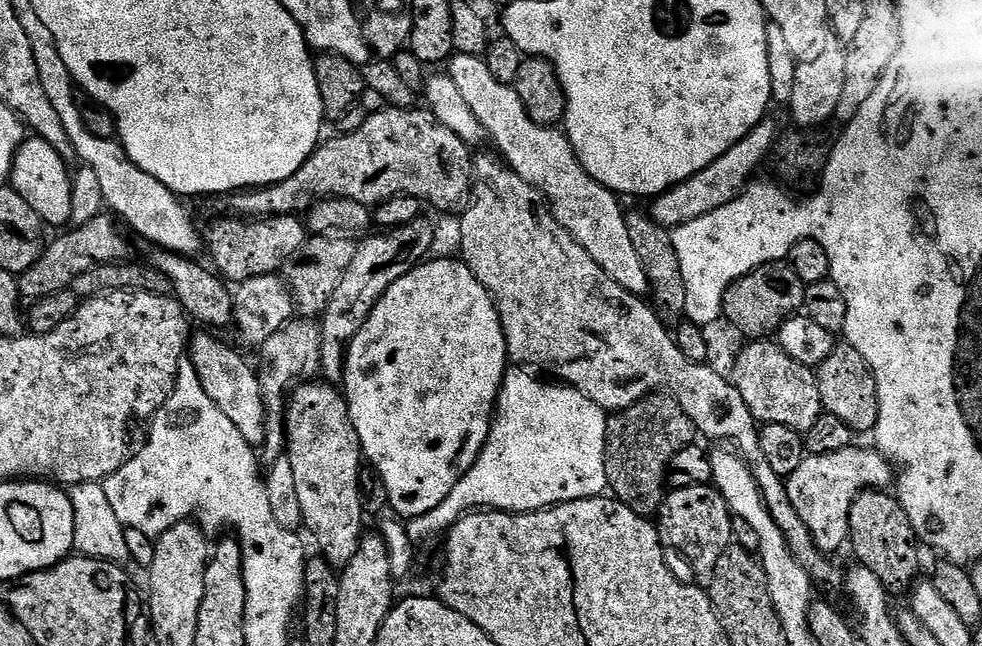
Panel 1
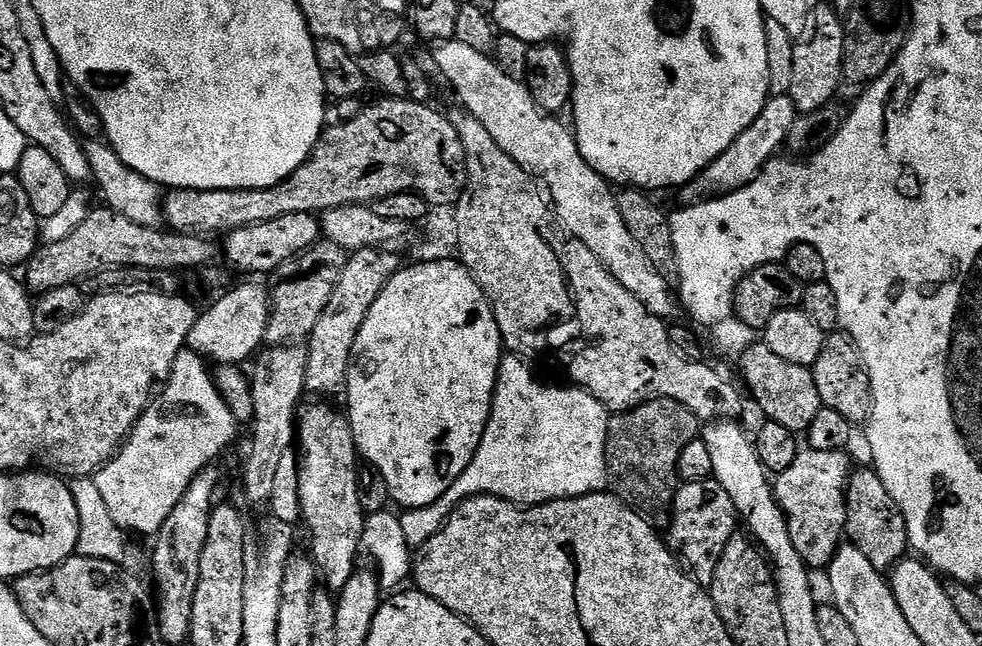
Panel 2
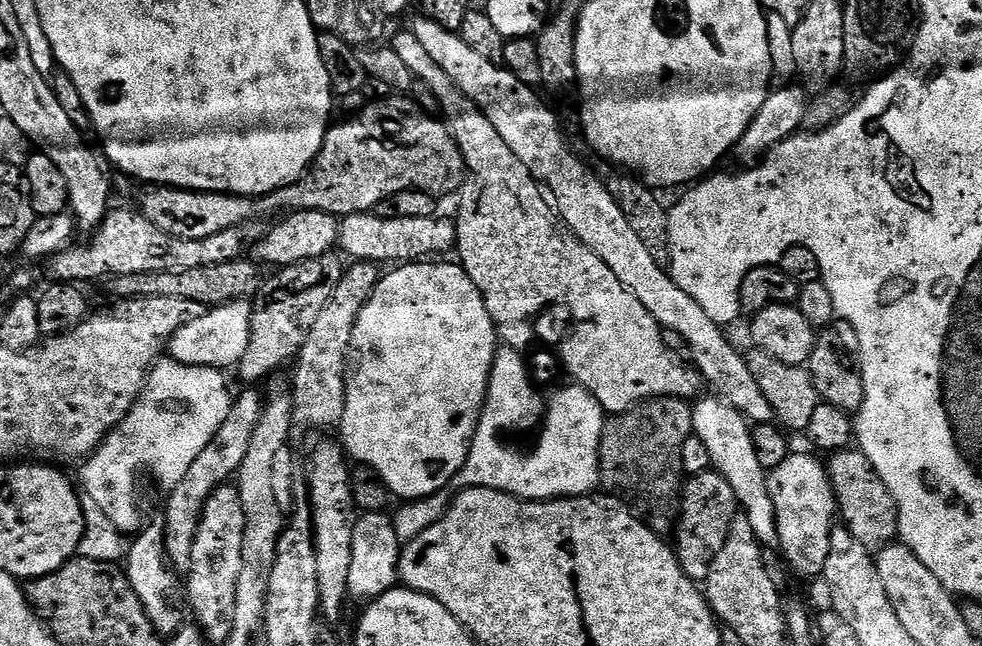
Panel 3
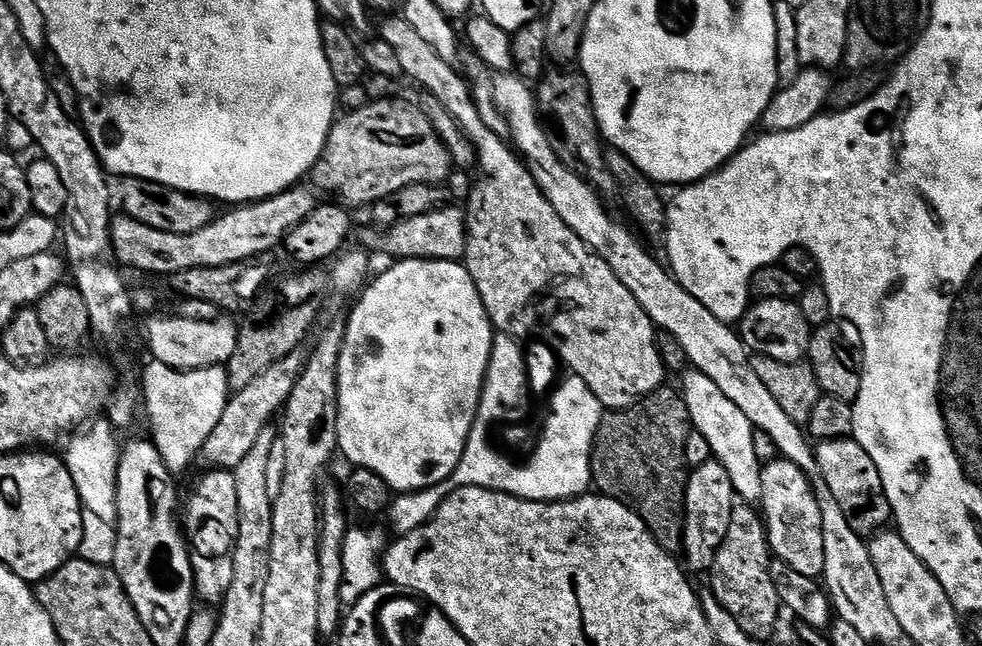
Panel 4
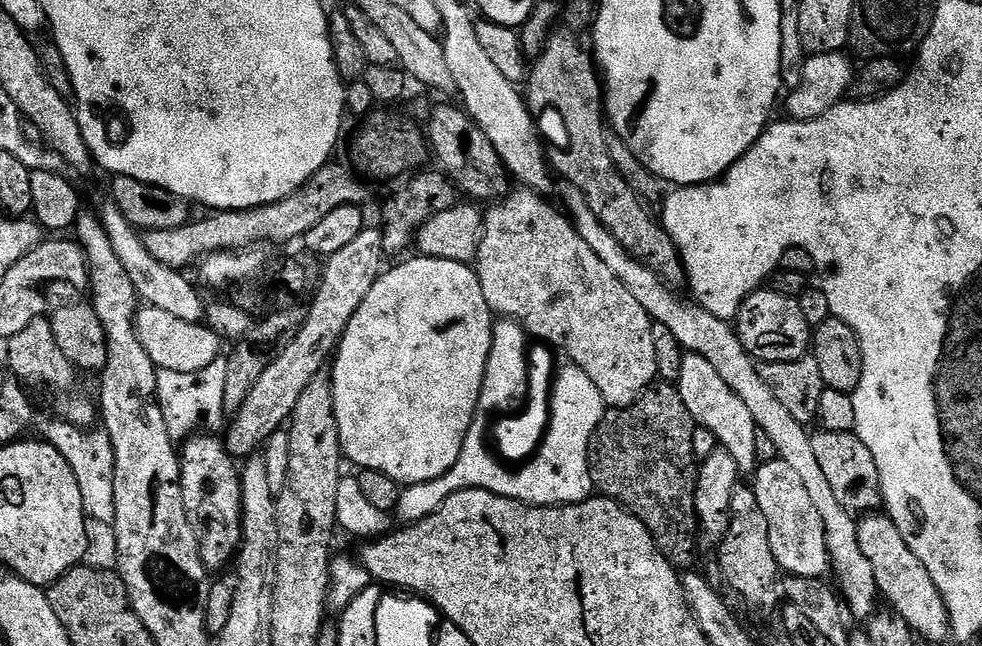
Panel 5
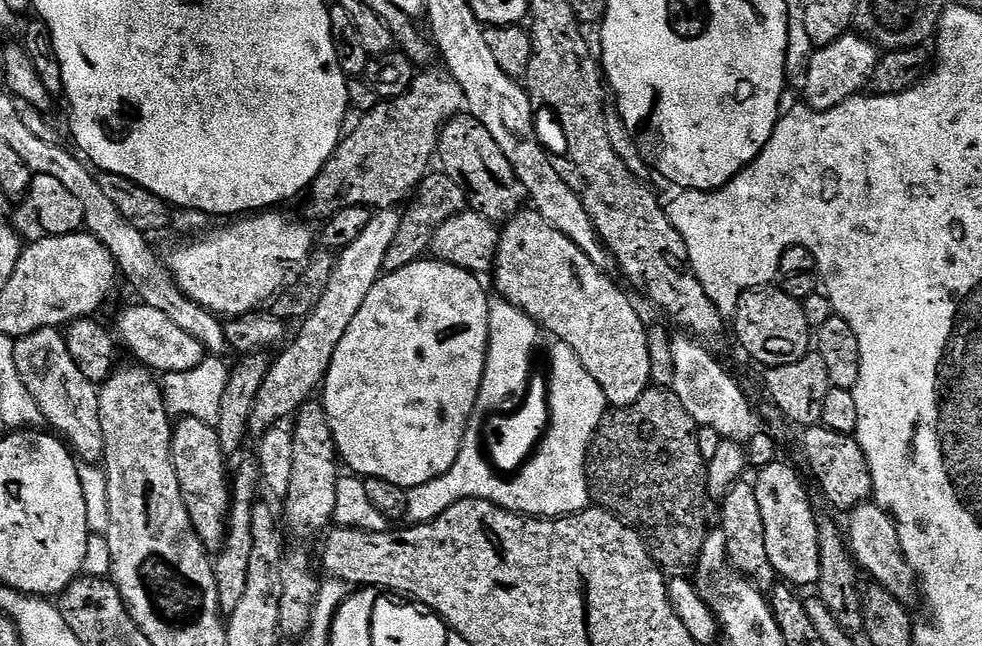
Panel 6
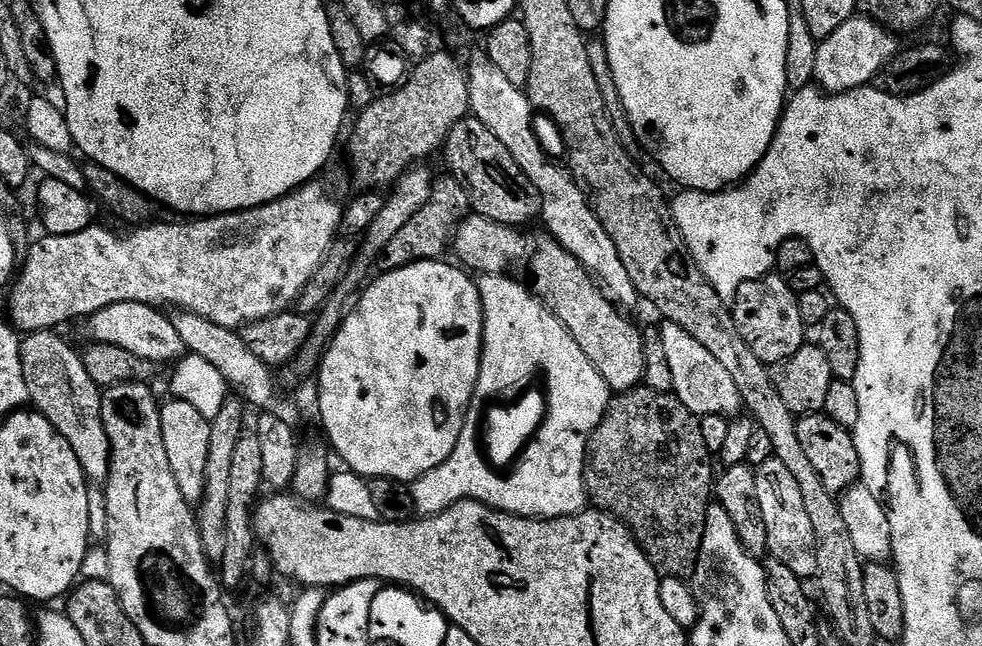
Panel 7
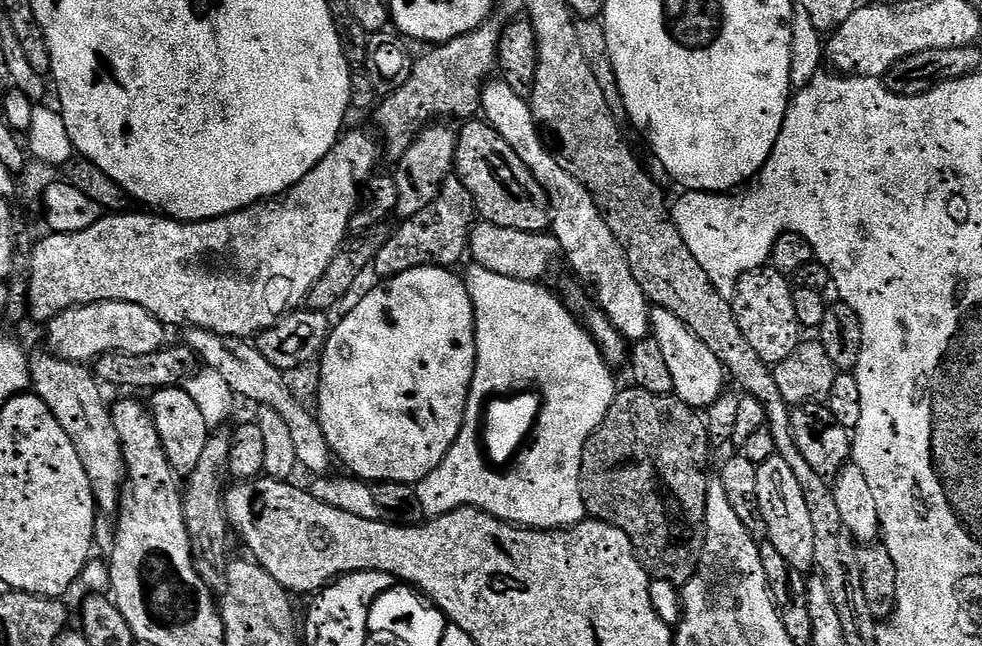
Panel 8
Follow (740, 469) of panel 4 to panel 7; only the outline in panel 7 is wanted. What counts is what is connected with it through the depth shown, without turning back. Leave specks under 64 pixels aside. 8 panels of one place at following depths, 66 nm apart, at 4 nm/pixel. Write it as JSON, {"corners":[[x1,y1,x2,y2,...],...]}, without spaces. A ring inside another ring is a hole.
{"corners":[[665,323,660,328,663,346,666,349,667,361,670,362,670,371,673,374,672,392,689,410,698,417,726,416,729,418,741,411,738,386,734,386,734,378,718,363,718,358,682,330,682,326]]}

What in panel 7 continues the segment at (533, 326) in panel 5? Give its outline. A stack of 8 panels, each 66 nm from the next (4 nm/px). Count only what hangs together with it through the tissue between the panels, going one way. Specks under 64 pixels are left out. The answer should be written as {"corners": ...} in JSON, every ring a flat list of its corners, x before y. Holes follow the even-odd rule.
{"corners":[[544,238,530,256,530,287,555,316,570,330,574,342,594,362,594,366,613,393,630,392,644,379,641,329,627,320,625,313,604,294,591,272,562,247,557,240]]}

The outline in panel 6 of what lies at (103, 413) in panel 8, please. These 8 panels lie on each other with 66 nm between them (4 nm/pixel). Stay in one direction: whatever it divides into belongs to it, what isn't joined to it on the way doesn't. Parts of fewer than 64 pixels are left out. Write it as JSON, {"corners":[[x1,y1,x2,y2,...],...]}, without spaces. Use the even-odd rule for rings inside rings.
{"corners":[[43,328,34,330,34,334,19,337,14,346,14,366,18,366,18,378,22,378,22,386,26,386,30,398,34,398,41,417,45,421,48,419,47,427,59,433,81,461,103,461,102,418,98,418,100,394,97,385,92,384,90,378,86,378,86,374,78,370,74,358,70,358,70,350,64,341,64,332,60,328]]}

